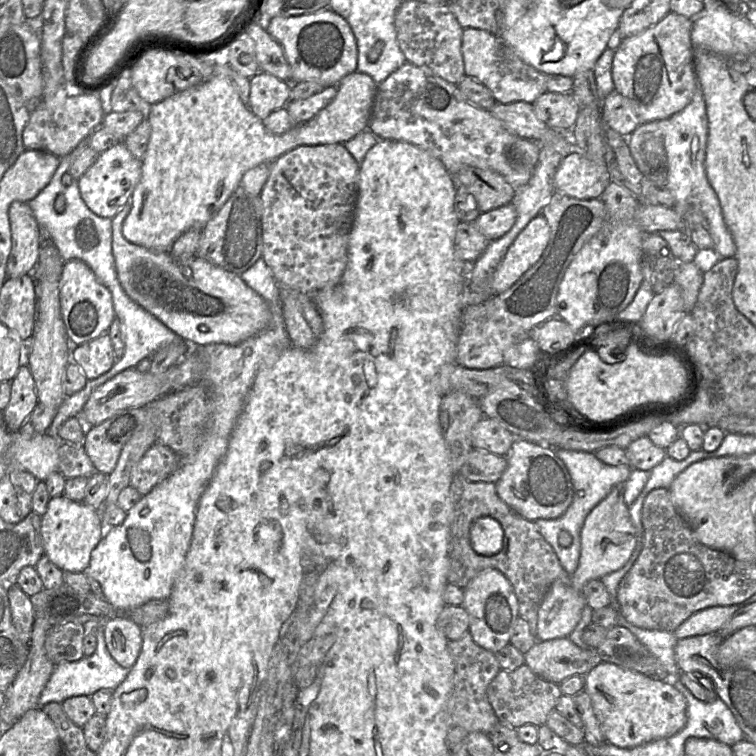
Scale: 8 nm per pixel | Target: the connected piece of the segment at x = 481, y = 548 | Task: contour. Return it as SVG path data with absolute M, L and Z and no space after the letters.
M483 516L478 518L470 530L471 545L480 555L491 556L503 547L504 530L496 519Z

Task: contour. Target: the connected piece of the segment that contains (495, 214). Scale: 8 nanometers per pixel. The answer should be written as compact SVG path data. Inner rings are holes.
M512 203L480 213L476 219L480 232L490 241L505 235L514 225L517 218L516 208Z

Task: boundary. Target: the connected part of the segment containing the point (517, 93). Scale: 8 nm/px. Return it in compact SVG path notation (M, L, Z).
M474 28L463 29L461 51L465 75L483 84L496 103L526 102L532 104L547 92L549 76L526 64L497 35Z

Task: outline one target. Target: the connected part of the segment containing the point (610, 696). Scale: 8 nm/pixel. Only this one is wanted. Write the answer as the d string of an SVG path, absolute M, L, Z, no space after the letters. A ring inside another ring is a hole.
M603 661L590 670L584 680L584 691L591 699L606 742L619 748L634 748L671 737L687 722L686 700L670 680L654 680L642 673Z

